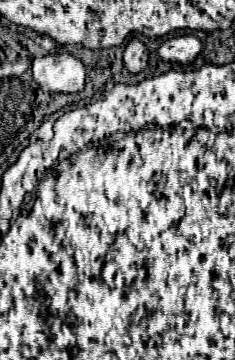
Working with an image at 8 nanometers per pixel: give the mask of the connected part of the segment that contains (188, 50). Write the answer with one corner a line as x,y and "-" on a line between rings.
179,35
179,37
167,39
159,47
157,53
159,53
159,57
163,61
187,65
187,63
195,61
195,57
201,53
201,49
203,49
203,45
195,35

